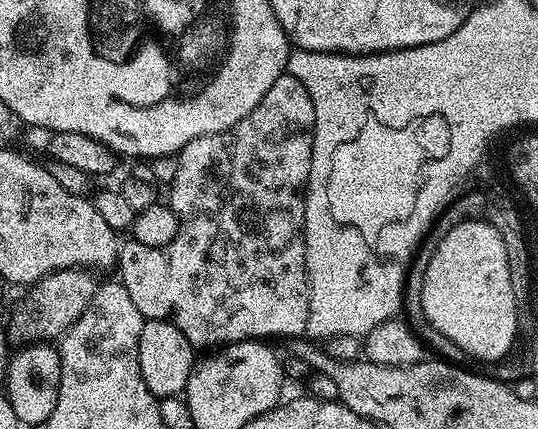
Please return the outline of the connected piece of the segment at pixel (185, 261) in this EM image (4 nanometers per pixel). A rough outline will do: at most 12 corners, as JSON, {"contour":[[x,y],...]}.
{"contour":[[283,73],[178,152],[122,286],[195,347],[308,327],[314,108]]}

